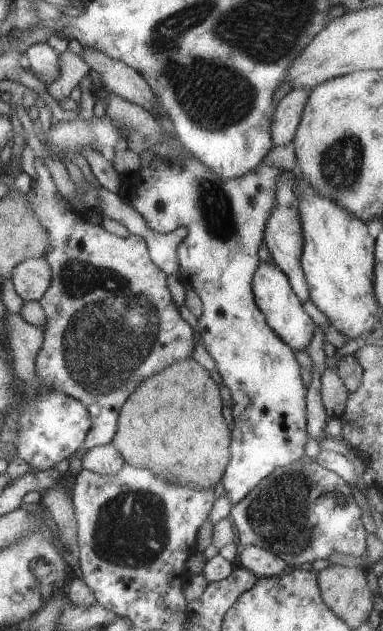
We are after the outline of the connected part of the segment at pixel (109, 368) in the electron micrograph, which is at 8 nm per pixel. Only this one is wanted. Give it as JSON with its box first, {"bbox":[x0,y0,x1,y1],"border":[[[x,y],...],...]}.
{"bbox":[25,159,197,452],"border":[[[36,159],[34,161],[35,175],[32,177],[32,185],[28,193],[25,193],[26,205],[31,209],[31,213],[34,217],[42,224],[44,230],[46,230],[47,238],[49,239],[49,248],[45,251],[42,258],[46,260],[46,263],[51,267],[51,282],[50,287],[44,292],[44,295],[39,299],[42,309],[45,311],[46,321],[43,327],[44,340],[43,344],[36,355],[34,361],[34,367],[36,375],[39,381],[46,387],[59,390],[64,395],[70,396],[71,398],[77,399],[80,403],[83,403],[93,419],[93,426],[90,431],[86,434],[85,442],[83,443],[82,451],[87,452],[92,450],[96,446],[107,446],[113,440],[115,431],[117,430],[117,421],[119,419],[119,413],[121,407],[127,402],[127,399],[136,390],[138,385],[160,373],[166,367],[181,362],[186,358],[192,357],[195,345],[197,344],[194,339],[194,330],[188,322],[186,322],[180,316],[179,307],[175,304],[168,285],[166,284],[167,275],[158,269],[154,262],[150,259],[145,239],[142,239],[139,235],[130,234],[126,237],[107,232],[100,224],[92,224],[85,219],[84,215],[70,210],[66,198],[58,192],[50,172],[44,165],[44,159]]]}

